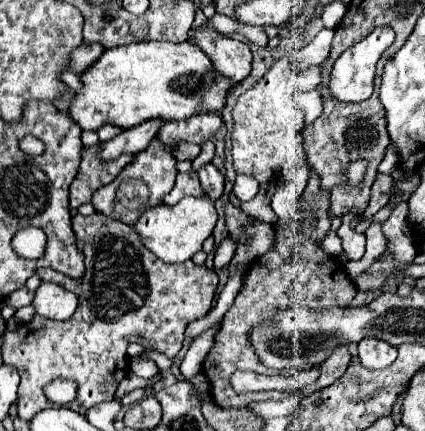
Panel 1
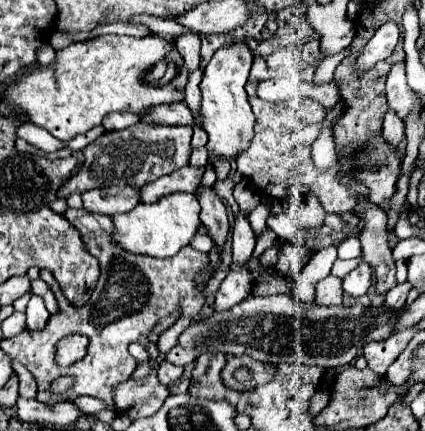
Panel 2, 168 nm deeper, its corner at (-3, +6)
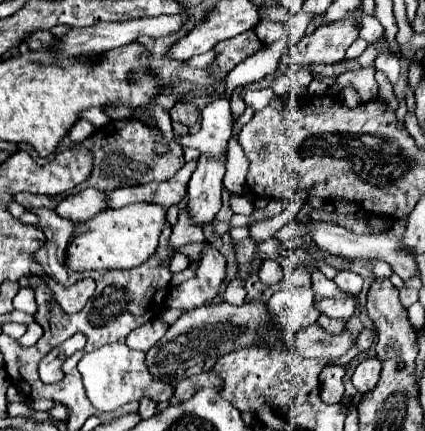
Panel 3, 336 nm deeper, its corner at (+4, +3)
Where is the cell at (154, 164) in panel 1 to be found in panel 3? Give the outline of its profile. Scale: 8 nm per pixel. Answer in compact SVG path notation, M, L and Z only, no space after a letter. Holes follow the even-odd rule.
M85 189L81 193L65 197L55 211L61 217L73 219L73 221L89 221L105 209L107 209L107 193L99 189Z

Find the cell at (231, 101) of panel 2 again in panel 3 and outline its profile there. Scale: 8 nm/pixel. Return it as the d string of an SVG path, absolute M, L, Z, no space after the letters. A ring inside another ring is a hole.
M227 153L213 159L201 155L197 161L197 169L189 181L189 213L195 223L205 225L211 221L221 207L221 189L223 175L227 165Z

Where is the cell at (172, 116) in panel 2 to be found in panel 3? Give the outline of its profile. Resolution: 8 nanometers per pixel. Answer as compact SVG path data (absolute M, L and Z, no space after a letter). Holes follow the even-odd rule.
M179 101L179 103L175 103L175 105L169 109L169 115L171 115L173 121L179 121L179 123L191 127L191 125L197 121L197 107Z

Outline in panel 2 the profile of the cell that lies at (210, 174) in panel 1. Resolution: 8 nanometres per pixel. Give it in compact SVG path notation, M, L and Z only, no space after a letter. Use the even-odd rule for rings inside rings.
M204 188L202 194L198 196L198 202L202 206L200 222L202 222L202 226L206 226L208 236L212 238L214 246L218 248L218 252L222 252L226 236L228 236L228 230L230 230L228 218L226 218L226 206L216 196L214 188Z

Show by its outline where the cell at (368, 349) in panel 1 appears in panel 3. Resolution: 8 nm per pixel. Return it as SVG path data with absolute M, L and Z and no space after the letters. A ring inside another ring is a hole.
M373 355L373 357L363 359L363 361L355 367L351 381L353 381L353 385L357 387L357 391L367 393L367 391L371 391L371 389L377 385L379 373L381 373L381 361Z

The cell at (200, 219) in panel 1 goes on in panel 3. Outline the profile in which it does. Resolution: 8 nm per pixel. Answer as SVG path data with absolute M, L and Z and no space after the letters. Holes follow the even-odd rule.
M133 203L121 209L97 213L91 221L81 223L67 249L67 263L73 271L89 269L131 269L149 261L157 249L159 235L167 223L167 207L153 203Z

